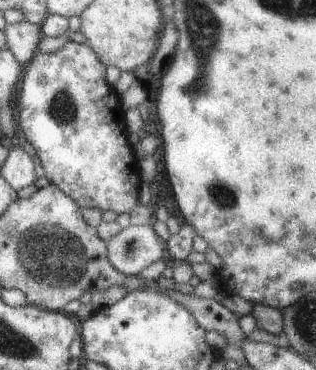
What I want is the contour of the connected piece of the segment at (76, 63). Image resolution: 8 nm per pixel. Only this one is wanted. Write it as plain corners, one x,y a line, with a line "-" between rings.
67,41
62,47
50,53
36,52
29,62
23,66
20,75
21,84
19,84
19,102
17,110
17,128
23,132
22,140
28,142
32,151
36,152
39,162
43,168
43,176
56,186
65,196
68,196
75,204
81,207
100,208
102,212
112,210
117,214
121,212
131,212
137,202
137,191
141,183
139,179
138,159
134,156
133,148
127,143
127,132
124,127
123,113
119,102
119,94
110,87
104,79
106,66
95,56
95,53
85,44
78,44
74,41

